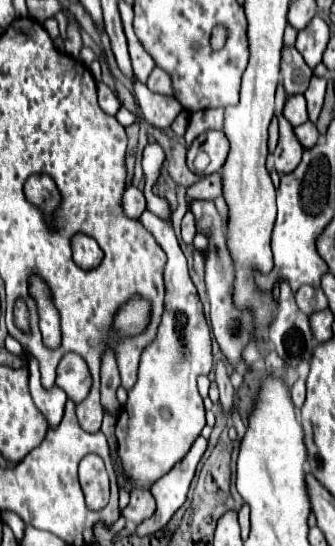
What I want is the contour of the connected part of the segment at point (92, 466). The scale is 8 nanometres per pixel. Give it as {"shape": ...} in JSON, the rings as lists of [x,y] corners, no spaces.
{"shape":[[[86,455],[79,463],[78,477],[86,497],[86,507],[90,511],[104,509],[110,497],[110,482],[102,458]]]}

